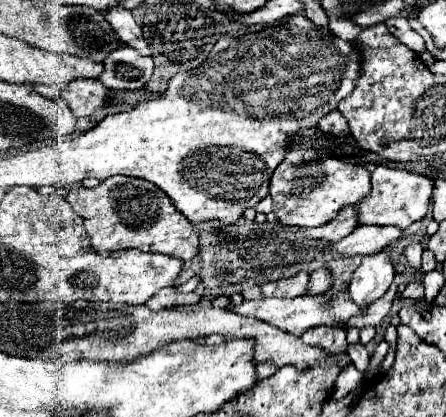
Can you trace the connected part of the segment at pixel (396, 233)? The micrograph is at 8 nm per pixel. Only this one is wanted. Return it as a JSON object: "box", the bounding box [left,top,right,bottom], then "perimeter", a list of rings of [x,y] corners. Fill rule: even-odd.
{"box":[331,226,401,256],"perimeter":[[[359,226],[339,242],[331,242],[331,250],[341,256],[373,254],[401,236],[401,228],[393,226]]]}

